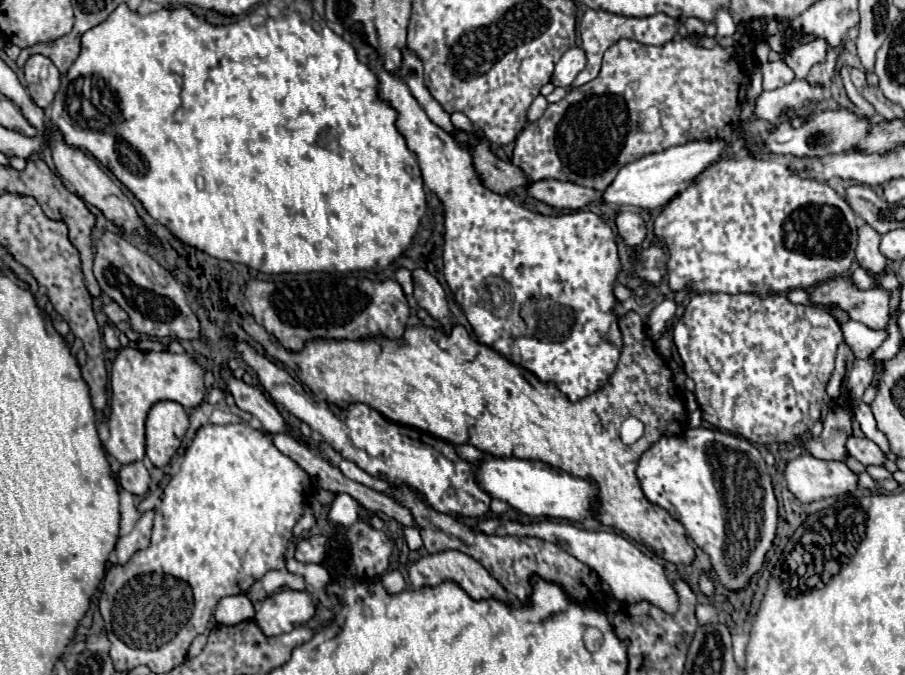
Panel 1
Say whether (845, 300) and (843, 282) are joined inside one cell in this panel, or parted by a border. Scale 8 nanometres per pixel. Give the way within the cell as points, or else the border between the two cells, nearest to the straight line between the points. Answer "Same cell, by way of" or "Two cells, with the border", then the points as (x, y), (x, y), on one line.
Same cell, by way of (840, 291)

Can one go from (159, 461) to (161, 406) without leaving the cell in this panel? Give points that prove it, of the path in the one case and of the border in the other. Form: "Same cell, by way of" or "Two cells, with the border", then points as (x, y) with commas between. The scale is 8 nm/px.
Same cell, by way of (161, 458)

